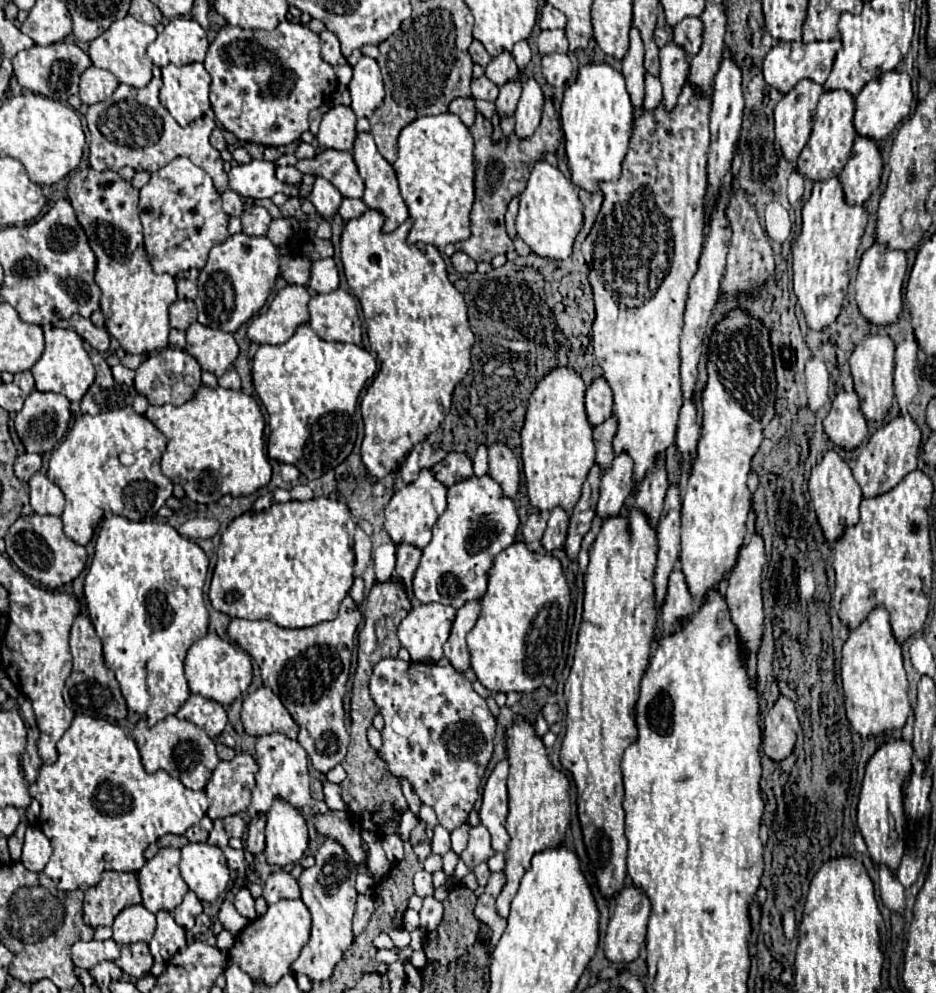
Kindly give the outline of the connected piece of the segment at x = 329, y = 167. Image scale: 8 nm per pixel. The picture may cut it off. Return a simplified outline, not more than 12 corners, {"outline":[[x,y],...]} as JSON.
{"outline":[[324,150],[298,160],[302,174],[330,180],[344,198],[364,184],[350,152]]}

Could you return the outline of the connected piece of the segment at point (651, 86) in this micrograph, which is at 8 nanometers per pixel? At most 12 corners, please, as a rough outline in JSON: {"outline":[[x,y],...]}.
{"outline":[[645,73],[643,107],[653,110],[662,99],[659,78]]}

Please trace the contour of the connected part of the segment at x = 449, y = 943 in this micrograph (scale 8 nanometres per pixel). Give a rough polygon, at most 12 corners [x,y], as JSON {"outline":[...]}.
{"outline":[[462,884],[444,900],[428,934],[430,962],[448,966],[474,944],[476,894]]}

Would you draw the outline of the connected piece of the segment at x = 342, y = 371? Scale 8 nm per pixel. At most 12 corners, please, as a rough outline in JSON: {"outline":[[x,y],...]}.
{"outline":[[308,324],[260,346],[268,457],[308,480],[356,442],[370,352]]}

